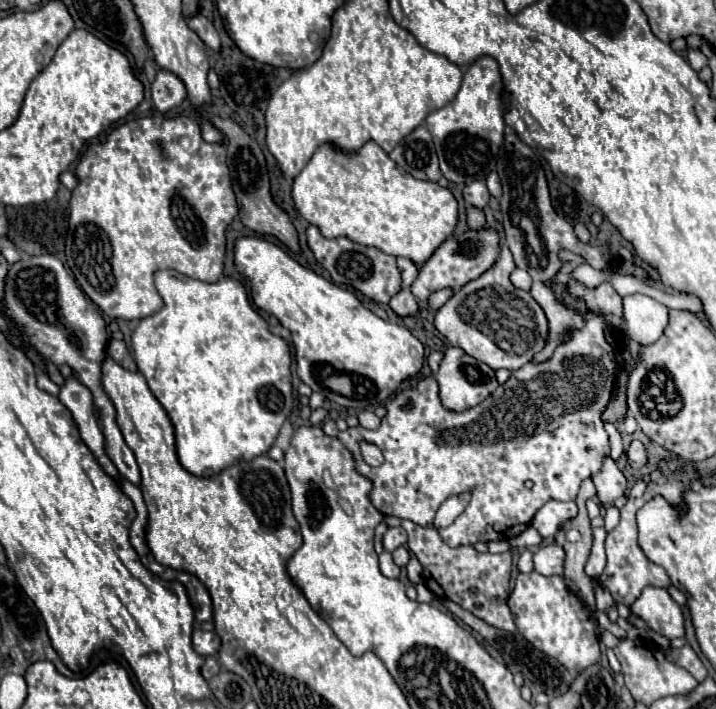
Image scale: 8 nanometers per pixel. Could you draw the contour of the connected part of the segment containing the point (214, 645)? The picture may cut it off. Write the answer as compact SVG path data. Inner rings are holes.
M195 629L193 631L193 649L203 655L203 657L209 657L209 655L217 655L221 647L221 639L217 633L213 631L201 631L201 629Z

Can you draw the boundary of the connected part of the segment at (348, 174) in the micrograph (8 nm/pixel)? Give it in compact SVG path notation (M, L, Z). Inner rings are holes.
M373 141L365 143L357 153L339 151L329 145L319 147L313 159L295 177L293 199L299 213L311 225L317 225L327 239L347 237L359 245L377 247L387 255L407 257L419 267L437 251L437 247L447 237L453 235L459 219L459 205L449 189L441 187L439 183L421 181L409 173L403 173L403 169L393 159L389 159L389 155Z

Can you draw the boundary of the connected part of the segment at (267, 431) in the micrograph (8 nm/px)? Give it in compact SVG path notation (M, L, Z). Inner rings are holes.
M159 271L155 273L155 285L159 295L163 297L165 305L161 311L145 317L139 321L137 329L133 331L133 357L137 363L137 371L145 377L147 387L151 389L151 393L155 395L155 399L163 405L163 409L167 411L173 429L175 429L175 449L177 449L177 457L179 463L193 475L197 477L215 477L219 475L223 469L231 467L231 463L237 461L251 461L259 455L265 455L269 451L269 447L273 445L279 427L285 423L285 419L289 417L291 409L293 409L293 385L291 385L291 351L289 345L273 335L267 327L267 321L251 307L249 299L247 299L247 291L245 287L229 277L221 277L217 283L203 283L197 279L181 279L181 277L173 277L169 271Z

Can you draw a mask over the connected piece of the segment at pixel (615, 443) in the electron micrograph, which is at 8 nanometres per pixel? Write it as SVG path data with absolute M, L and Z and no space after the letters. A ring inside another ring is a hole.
M605 423L605 429L607 429L609 439L611 439L611 459L613 459L613 461L619 461L619 457L623 455L623 441L621 441L621 435L619 435L617 427L611 425L611 423Z

